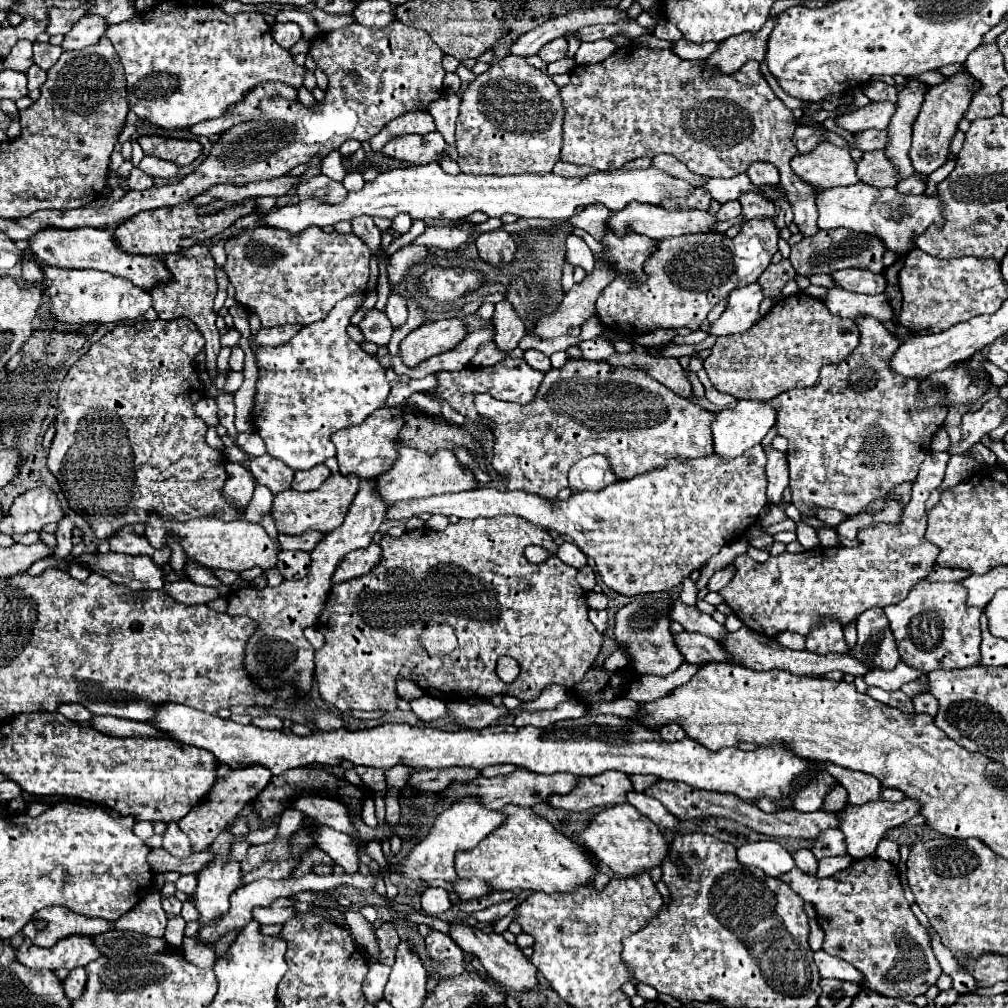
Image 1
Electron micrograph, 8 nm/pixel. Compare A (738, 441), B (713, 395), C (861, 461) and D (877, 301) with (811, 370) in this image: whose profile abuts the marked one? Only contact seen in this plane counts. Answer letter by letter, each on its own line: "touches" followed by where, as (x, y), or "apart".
A: touches (753, 399)
B: touches (716, 387)
C: touches (822, 367)
D: touches (836, 315)

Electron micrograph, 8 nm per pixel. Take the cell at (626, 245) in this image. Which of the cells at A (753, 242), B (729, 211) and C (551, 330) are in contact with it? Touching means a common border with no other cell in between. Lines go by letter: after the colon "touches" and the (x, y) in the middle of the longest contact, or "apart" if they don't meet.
A: touches (643, 269)
B: apart
C: touches (609, 265)

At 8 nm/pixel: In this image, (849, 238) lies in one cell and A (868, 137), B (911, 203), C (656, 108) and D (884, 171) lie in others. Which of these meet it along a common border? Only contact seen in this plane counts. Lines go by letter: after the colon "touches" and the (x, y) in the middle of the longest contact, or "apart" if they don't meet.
A: apart
B: touches (857, 231)
C: touches (811, 235)
D: apart

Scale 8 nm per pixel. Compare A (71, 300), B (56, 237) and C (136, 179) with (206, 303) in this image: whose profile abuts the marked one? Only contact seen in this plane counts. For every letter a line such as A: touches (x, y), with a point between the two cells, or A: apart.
A: touches (152, 297)
B: touches (162, 280)
C: apart

